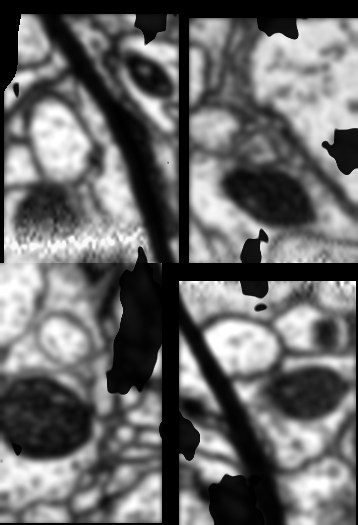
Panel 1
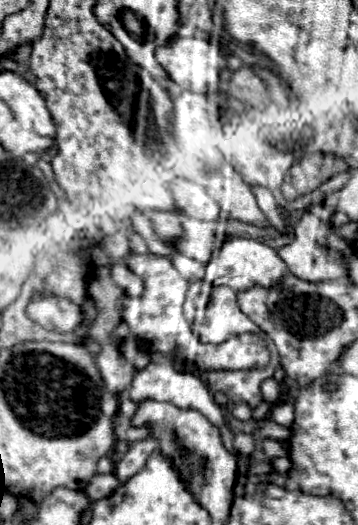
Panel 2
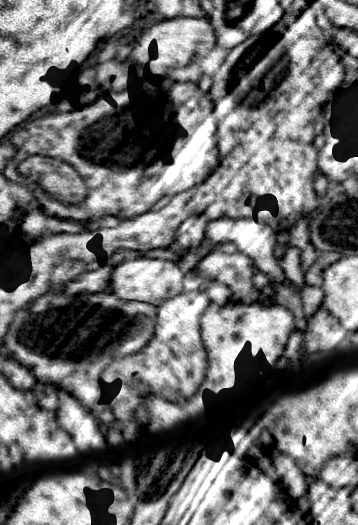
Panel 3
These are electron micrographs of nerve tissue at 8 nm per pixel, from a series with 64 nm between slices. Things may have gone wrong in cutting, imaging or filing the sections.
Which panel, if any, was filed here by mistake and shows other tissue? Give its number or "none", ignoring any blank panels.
none

